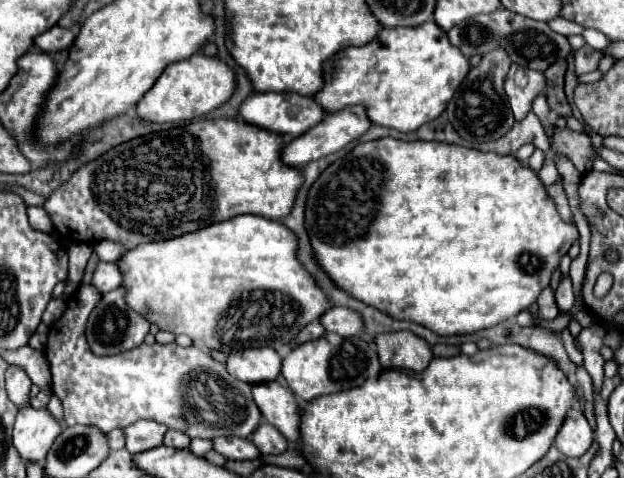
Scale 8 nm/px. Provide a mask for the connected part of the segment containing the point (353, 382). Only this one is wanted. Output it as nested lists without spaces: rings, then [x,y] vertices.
[[[323,334],[317,340],[311,340],[293,348],[283,358],[283,368],[281,368],[281,374],[285,376],[289,388],[295,392],[299,400],[313,400],[323,394],[355,388],[363,384],[371,374],[377,374],[377,372],[381,372],[377,352],[373,348],[369,350],[367,342],[361,340],[361,336],[357,336],[357,350],[355,350],[355,338],[353,336],[343,338],[339,334]]]

